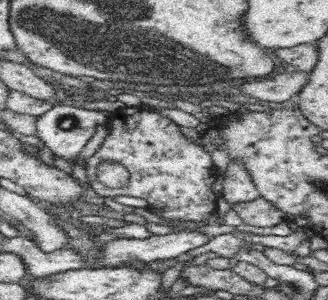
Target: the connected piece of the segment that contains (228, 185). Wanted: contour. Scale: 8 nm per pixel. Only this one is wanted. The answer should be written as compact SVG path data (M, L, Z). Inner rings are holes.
M239 162L229 163L223 175L223 189L221 192L225 202L231 209L237 208L241 203L248 203L259 197L259 191L251 184L247 171Z

